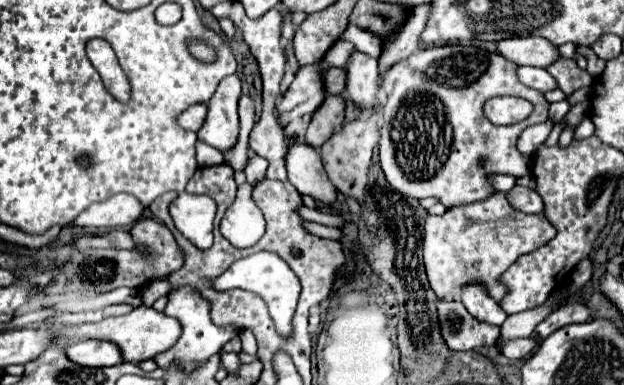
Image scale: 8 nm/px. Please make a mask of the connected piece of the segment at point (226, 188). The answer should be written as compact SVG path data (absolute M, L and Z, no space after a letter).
M226 163L214 165L214 167L200 167L194 173L194 177L188 181L186 191L210 195L218 203L218 219L222 219L224 211L236 199L234 169Z

